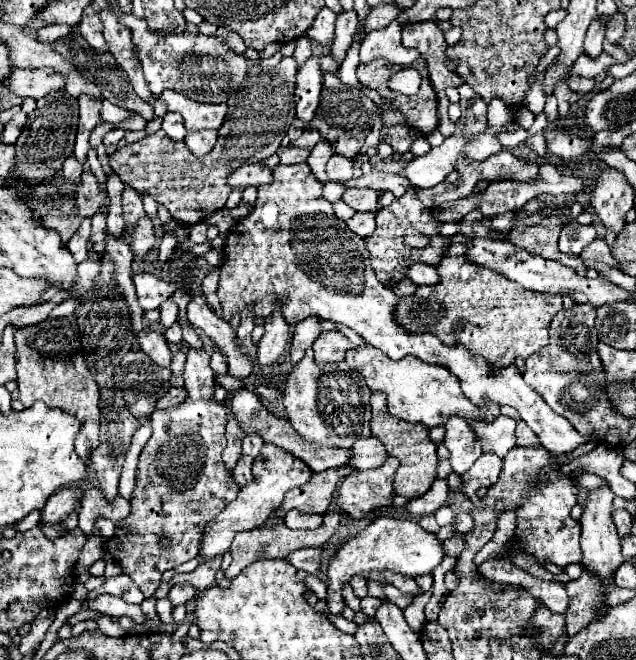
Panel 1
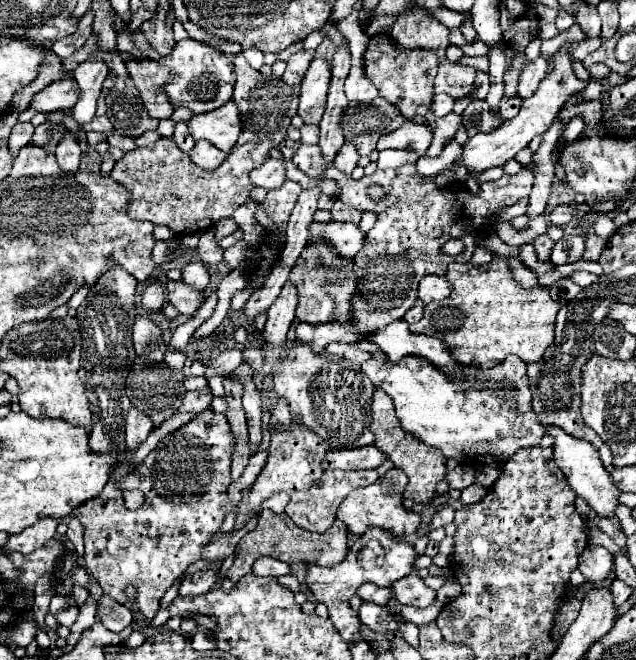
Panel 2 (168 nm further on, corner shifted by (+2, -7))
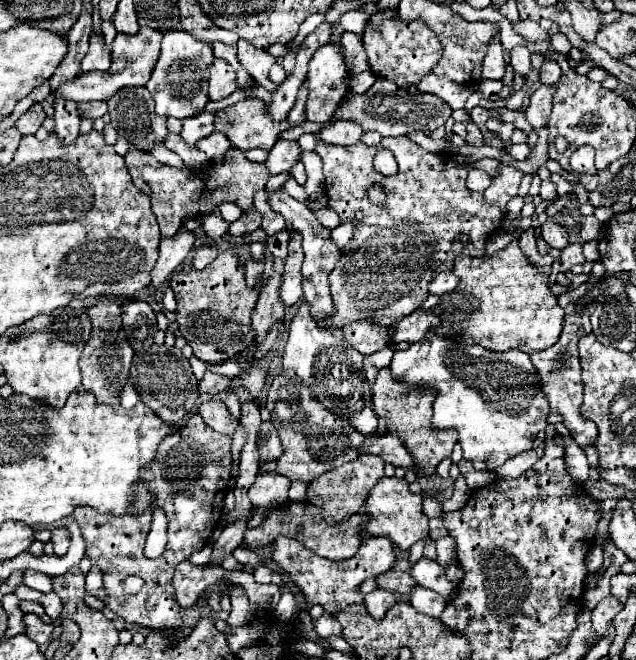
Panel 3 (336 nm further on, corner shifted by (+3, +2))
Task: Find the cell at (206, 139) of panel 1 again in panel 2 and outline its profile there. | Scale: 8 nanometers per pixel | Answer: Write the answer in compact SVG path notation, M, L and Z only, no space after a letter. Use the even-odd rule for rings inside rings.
M198 140L196 146L194 146L194 150L188 152L188 154L190 154L192 162L198 164L200 168L204 168L204 170L214 170L214 168L218 168L218 166L224 162L224 158L226 158L226 152L214 148L214 146L212 146L210 142L206 142L206 140Z

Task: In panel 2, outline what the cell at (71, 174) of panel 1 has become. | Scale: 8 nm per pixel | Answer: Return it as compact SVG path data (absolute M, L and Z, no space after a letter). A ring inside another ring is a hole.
M66 134L58 146L56 146L56 158L58 158L58 164L64 172L76 172L78 164L80 164L80 156L82 156L82 150L76 142L76 136L74 134Z

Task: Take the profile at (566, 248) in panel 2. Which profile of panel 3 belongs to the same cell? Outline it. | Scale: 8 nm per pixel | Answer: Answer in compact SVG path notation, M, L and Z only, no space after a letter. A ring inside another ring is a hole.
M567 243L567 247L561 251L561 273L567 273L573 265L583 263L583 245L581 243Z

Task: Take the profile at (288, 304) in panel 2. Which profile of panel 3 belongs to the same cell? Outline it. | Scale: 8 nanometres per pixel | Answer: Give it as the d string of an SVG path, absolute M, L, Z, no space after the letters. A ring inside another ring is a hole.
M291 233L289 241L289 255L285 261L285 273L283 273L283 285L279 289L279 297L285 307L295 305L301 295L301 263L303 263L303 251L301 251L301 237L297 233Z

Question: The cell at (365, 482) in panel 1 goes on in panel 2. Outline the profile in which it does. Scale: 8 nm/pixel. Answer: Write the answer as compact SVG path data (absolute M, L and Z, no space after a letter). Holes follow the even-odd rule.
M394 468L394 470L388 472L388 476L378 478L372 486L358 488L358 490L350 492L350 496L346 496L346 500L338 508L338 518L356 536L362 536L368 528L382 528L382 530L386 530L386 532L390 532L398 538L410 536L420 526L420 514L406 510L404 504L402 504L402 494L404 494L406 484L408 484L406 474L398 468Z

